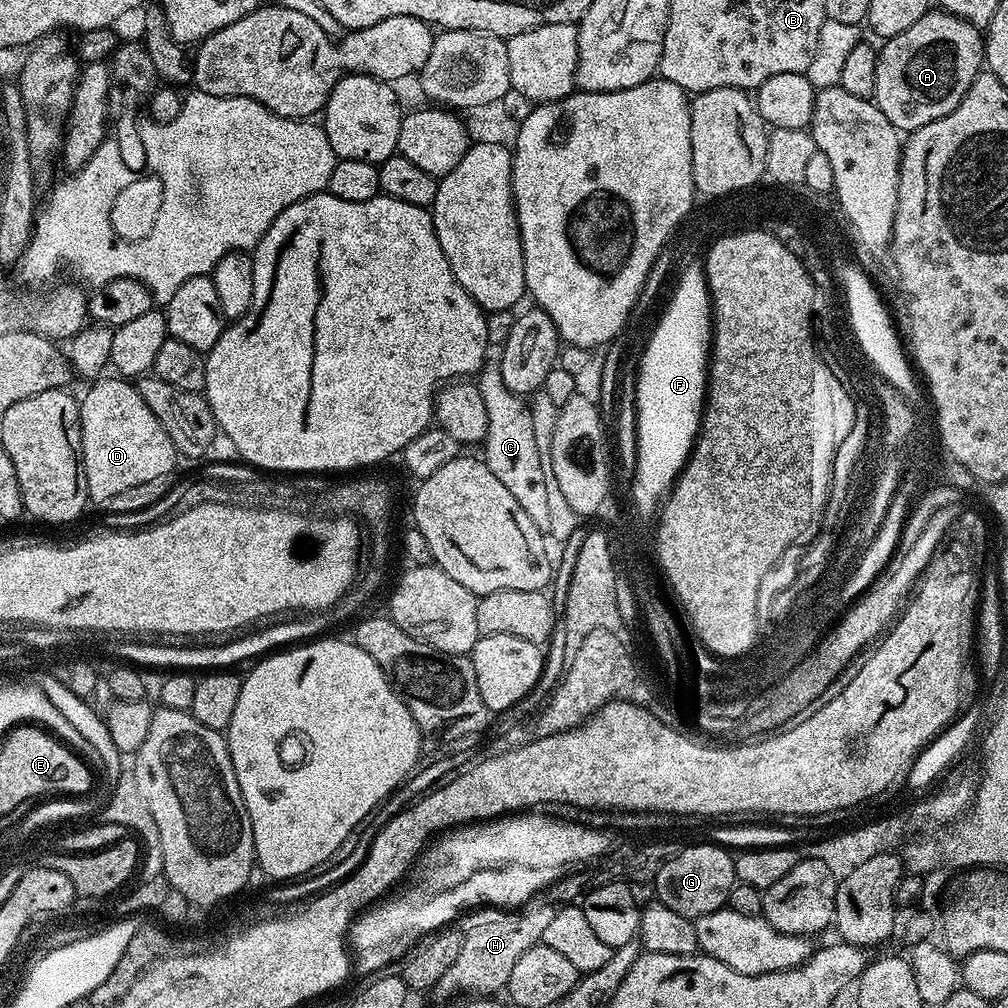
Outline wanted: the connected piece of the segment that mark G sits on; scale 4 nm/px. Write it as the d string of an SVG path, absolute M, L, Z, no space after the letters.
M711 842L692 844L689 848L680 848L657 870L654 879L655 899L695 922L702 914L725 907L730 890L737 883L736 862L729 849Z

